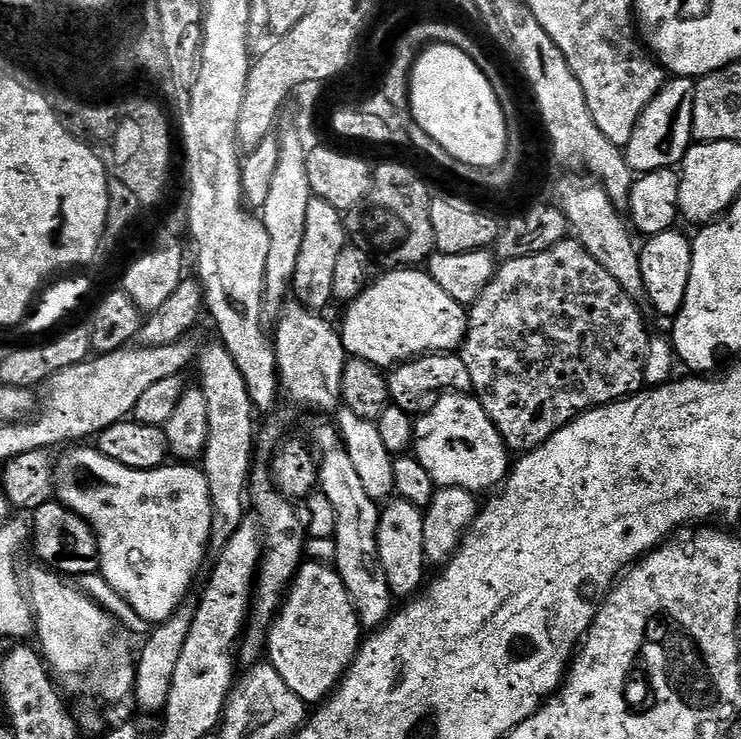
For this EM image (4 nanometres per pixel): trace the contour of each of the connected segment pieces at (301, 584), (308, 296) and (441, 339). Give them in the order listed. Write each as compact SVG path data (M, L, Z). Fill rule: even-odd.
M301 563L292 579L291 589L268 630L267 663L272 664L278 674L282 674L282 682L286 682L286 686L290 686L290 690L294 690L294 694L298 694L298 698L302 698L305 705L316 706L327 700L340 687L344 675L348 673L348 667L360 650L361 643L360 619L335 567L332 564Z
M313 198L306 206L306 234L302 234L302 250L298 254L298 266L294 266L292 292L299 303L313 310L324 310L333 303L334 269L338 254L350 243L350 228L345 213L338 211L330 202Z
M411 267L388 270L383 274L385 276L380 276L377 280L375 277L375 279L365 287L360 297L347 305L348 313L344 316L342 335L344 337L344 350L348 353L349 357L357 360L365 360L371 364L376 364L382 370L388 370L405 360L410 360L417 356L427 356L430 352L456 352L457 349L463 345L464 337L468 334L468 312L466 311L465 305L454 302L454 298L450 298L450 294L446 294L446 290L442 290L442 286L438 286L438 282L434 282L434 278L430 278L427 271L417 270L415 267Z

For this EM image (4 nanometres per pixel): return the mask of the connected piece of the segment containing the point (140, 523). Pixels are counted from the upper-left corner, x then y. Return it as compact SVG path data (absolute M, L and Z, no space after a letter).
M72 446L65 452L68 453L61 460L59 457L54 464L54 496L65 509L68 507L70 511L77 512L75 515L85 520L96 535L99 575L104 576L106 582L110 582L110 586L114 586L114 590L118 590L118 594L122 594L122 598L126 598L126 602L130 602L130 606L134 606L134 610L138 610L138 614L142 614L142 618L148 620L149 625L155 626L163 620L170 619L179 610L180 603L191 593L188 591L191 590L192 583L196 580L196 571L199 570L200 563L204 560L204 552L206 553L208 548L212 525L212 499L210 486L206 482L203 471L188 462L172 462L154 470L130 470L130 466L122 466L122 462L114 462L114 458L106 458L106 454L102 454L94 446Z

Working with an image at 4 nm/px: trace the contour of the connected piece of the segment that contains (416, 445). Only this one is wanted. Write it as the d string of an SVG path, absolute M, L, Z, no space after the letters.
M463 392L441 394L431 401L432 409L421 411L415 417L416 429L412 435L411 451L416 460L422 462L426 474L436 483L437 488L465 488L477 494L491 493L499 489L508 479L510 471L510 449L500 436L500 431L486 414L475 395Z

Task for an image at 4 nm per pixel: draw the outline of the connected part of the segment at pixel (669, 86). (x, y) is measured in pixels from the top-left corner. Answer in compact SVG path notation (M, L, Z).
M672 76L661 86L650 106L642 110L642 118L638 118L634 134L630 134L630 142L622 150L633 173L643 174L659 168L679 166L684 161L684 155L694 143L692 119L695 93L696 80L693 77Z

